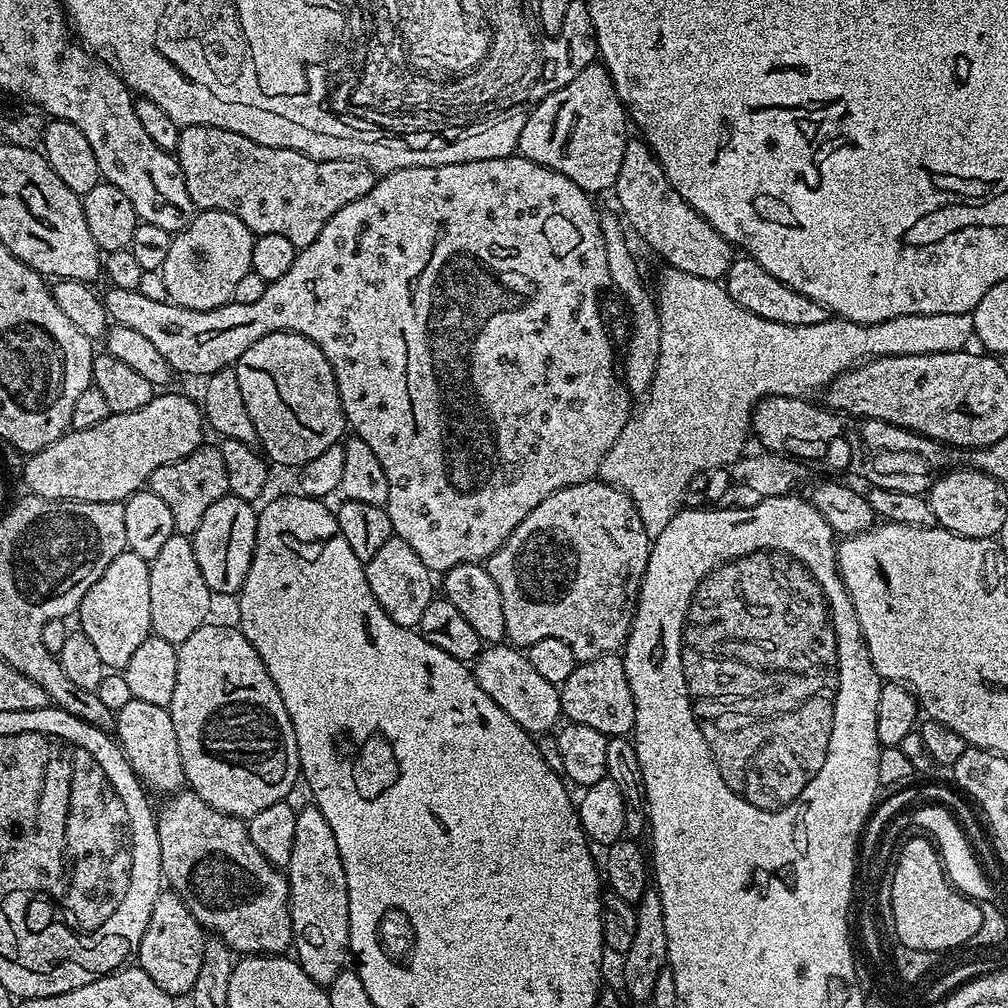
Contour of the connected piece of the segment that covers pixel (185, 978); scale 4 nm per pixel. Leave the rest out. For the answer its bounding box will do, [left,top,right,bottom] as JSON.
[138,890,206,998]

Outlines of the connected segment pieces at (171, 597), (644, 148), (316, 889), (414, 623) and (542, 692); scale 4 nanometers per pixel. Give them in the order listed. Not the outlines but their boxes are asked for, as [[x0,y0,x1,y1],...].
[[148,534,214,646],[615,139,734,281],[286,806,350,986],[366,534,434,628],[474,642,561,734]]

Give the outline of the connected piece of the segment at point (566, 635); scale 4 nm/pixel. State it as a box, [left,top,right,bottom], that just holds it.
[486,478,650,662]

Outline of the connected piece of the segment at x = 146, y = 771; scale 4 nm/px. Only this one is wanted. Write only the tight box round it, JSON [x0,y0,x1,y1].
[114,700,185,794]

